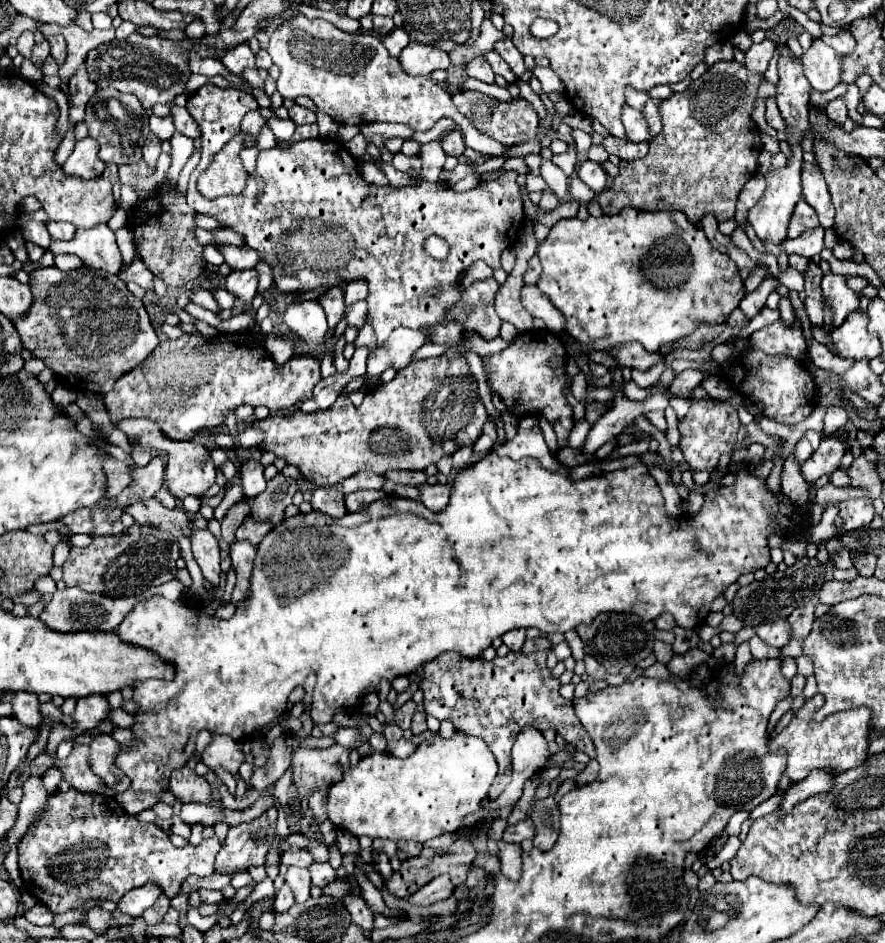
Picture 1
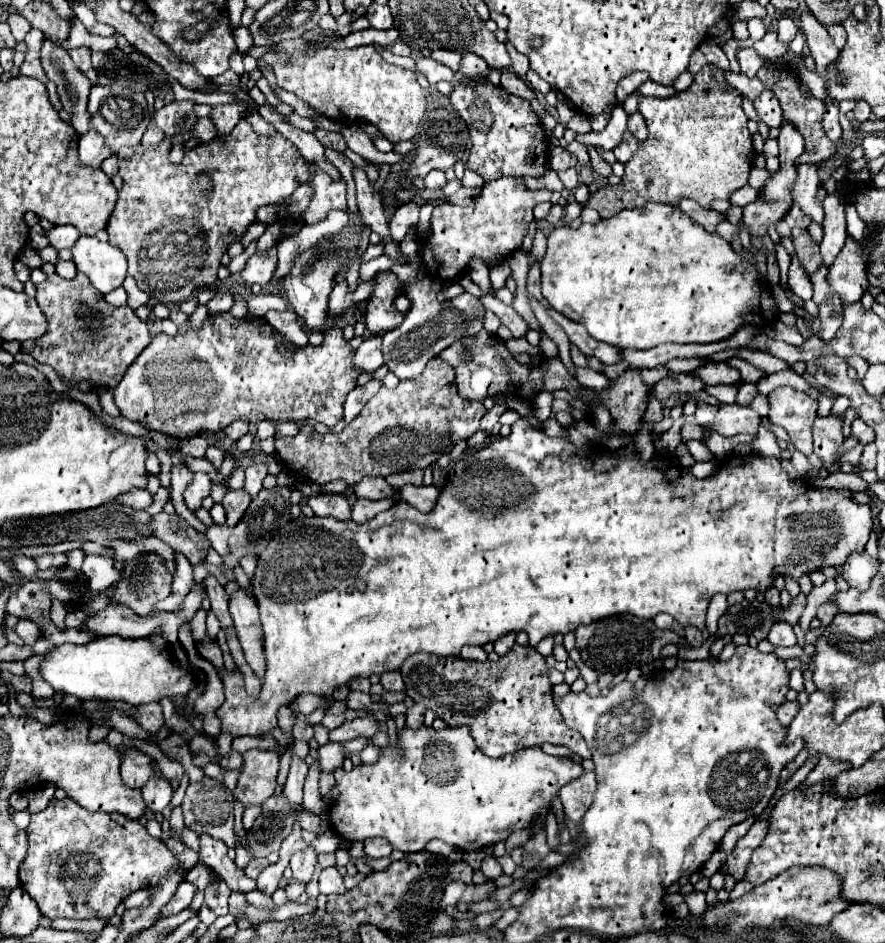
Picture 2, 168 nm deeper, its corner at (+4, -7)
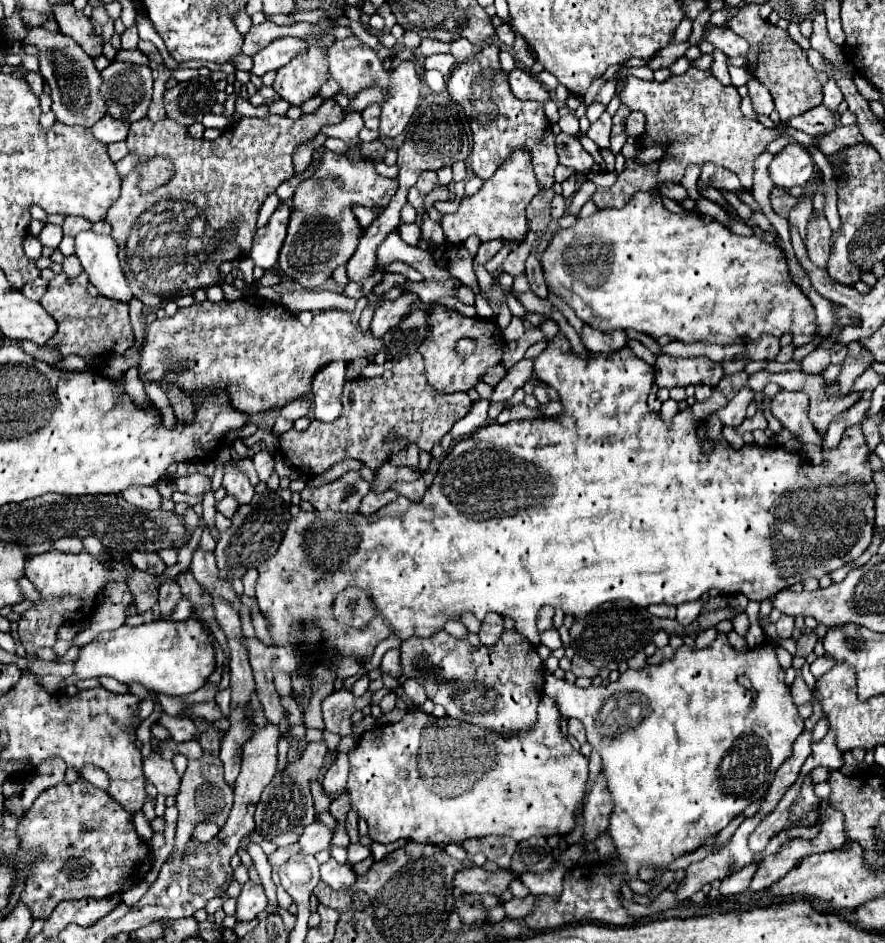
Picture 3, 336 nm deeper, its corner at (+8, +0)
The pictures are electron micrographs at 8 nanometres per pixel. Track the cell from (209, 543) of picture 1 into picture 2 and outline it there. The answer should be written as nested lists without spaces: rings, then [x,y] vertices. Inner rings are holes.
[[[207,576],[205,578],[205,586],[207,586],[207,596],[211,600],[211,610],[219,618],[221,628],[227,632],[233,626],[233,620],[231,620],[231,614],[229,614],[231,596],[225,592],[225,588],[217,582],[215,576]]]

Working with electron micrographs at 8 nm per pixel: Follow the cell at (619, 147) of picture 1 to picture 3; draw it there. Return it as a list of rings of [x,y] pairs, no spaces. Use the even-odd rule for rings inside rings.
[[[621,105],[619,111],[613,115],[613,131],[611,131],[611,135],[619,135],[619,133],[625,131],[625,119],[627,119],[627,115],[629,115],[627,105]]]

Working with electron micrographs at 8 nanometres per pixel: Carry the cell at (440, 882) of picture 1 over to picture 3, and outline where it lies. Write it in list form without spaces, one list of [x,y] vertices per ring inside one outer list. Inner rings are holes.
[[[471,867],[471,869],[465,869],[465,871],[459,871],[455,873],[455,881],[453,885],[465,893],[491,893],[491,895],[501,895],[511,879],[517,877],[513,875],[511,871],[505,871],[505,869],[499,869],[495,873],[489,873],[481,867]]]

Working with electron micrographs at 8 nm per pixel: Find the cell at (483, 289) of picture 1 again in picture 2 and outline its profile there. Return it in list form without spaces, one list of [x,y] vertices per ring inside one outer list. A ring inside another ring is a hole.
[[[429,276],[421,278],[415,284],[407,284],[403,290],[405,290],[405,296],[413,302],[413,306],[405,314],[405,320],[401,326],[383,334],[385,364],[401,380],[419,376],[425,364],[455,340],[475,336],[483,328],[483,318],[485,318],[485,308],[481,306],[479,298],[469,292],[449,302],[439,302],[435,298],[435,280]]]

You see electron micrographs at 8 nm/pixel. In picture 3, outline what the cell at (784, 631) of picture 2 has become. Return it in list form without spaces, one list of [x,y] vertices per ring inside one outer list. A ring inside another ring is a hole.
[[[781,615],[781,619],[777,621],[777,635],[781,639],[789,639],[793,633],[793,617],[787,617],[787,615]]]

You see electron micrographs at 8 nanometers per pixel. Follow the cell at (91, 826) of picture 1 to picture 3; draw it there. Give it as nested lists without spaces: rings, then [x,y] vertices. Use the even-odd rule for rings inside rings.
[[[77,779],[71,785],[59,783],[45,789],[35,799],[25,817],[19,821],[17,831],[21,839],[21,853],[25,853],[31,859],[31,875],[25,879],[21,901],[31,909],[35,919],[47,919],[61,901],[77,901],[85,897],[103,899],[111,895],[121,895],[129,891],[135,883],[143,881],[149,869],[153,867],[151,847],[137,835],[133,817],[103,789],[91,785],[85,779]]]

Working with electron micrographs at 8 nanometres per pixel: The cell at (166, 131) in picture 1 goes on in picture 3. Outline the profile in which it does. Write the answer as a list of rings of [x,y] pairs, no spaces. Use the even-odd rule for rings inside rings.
[[[197,77],[193,81],[177,83],[173,89],[165,91],[165,115],[181,125],[193,125],[211,111],[215,103],[215,89],[209,77]]]

